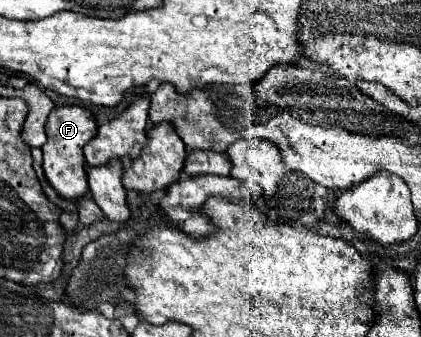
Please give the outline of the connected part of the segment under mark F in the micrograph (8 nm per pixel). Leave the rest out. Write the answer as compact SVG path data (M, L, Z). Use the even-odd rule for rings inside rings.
M63 106L57 110L51 110L47 126L47 142L41 146L43 150L43 170L49 180L49 184L55 188L55 192L71 202L77 202L77 198L83 198L89 190L87 184L87 172L85 172L85 158L83 158L83 146L97 134L95 120L89 110L79 106Z

